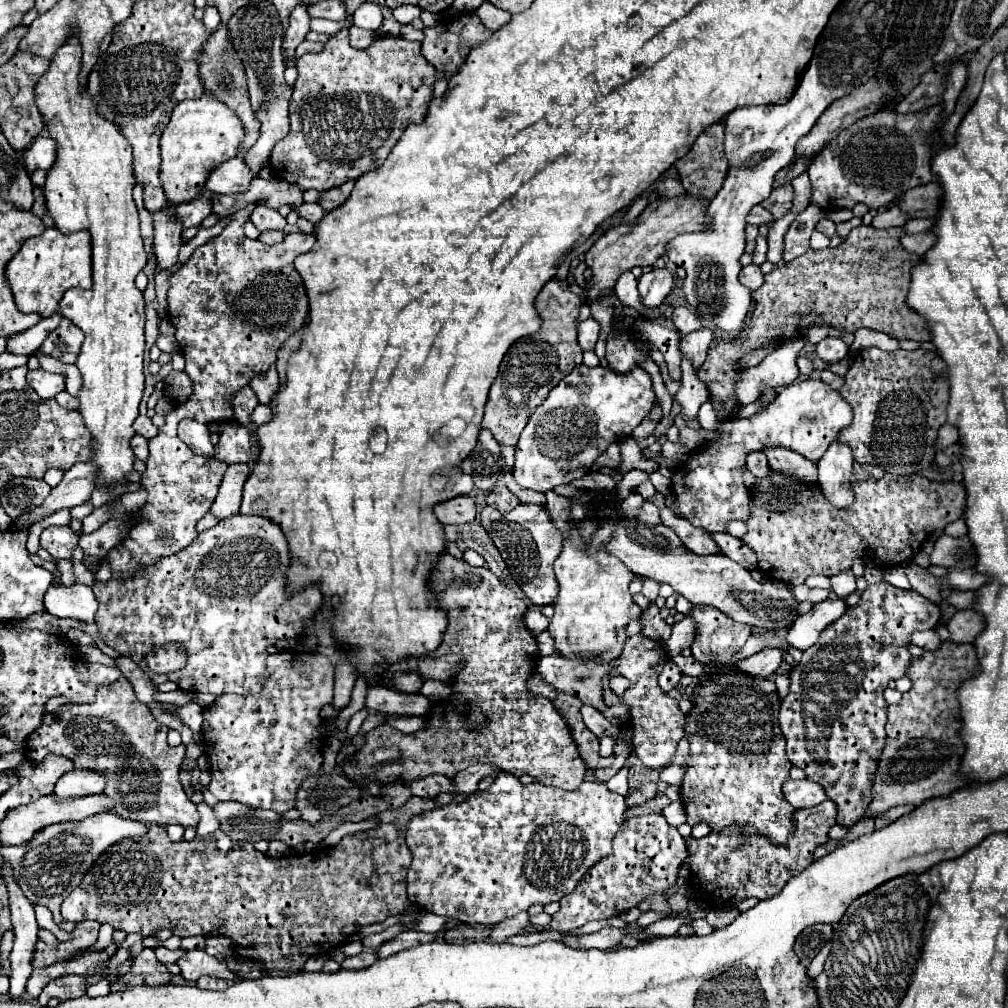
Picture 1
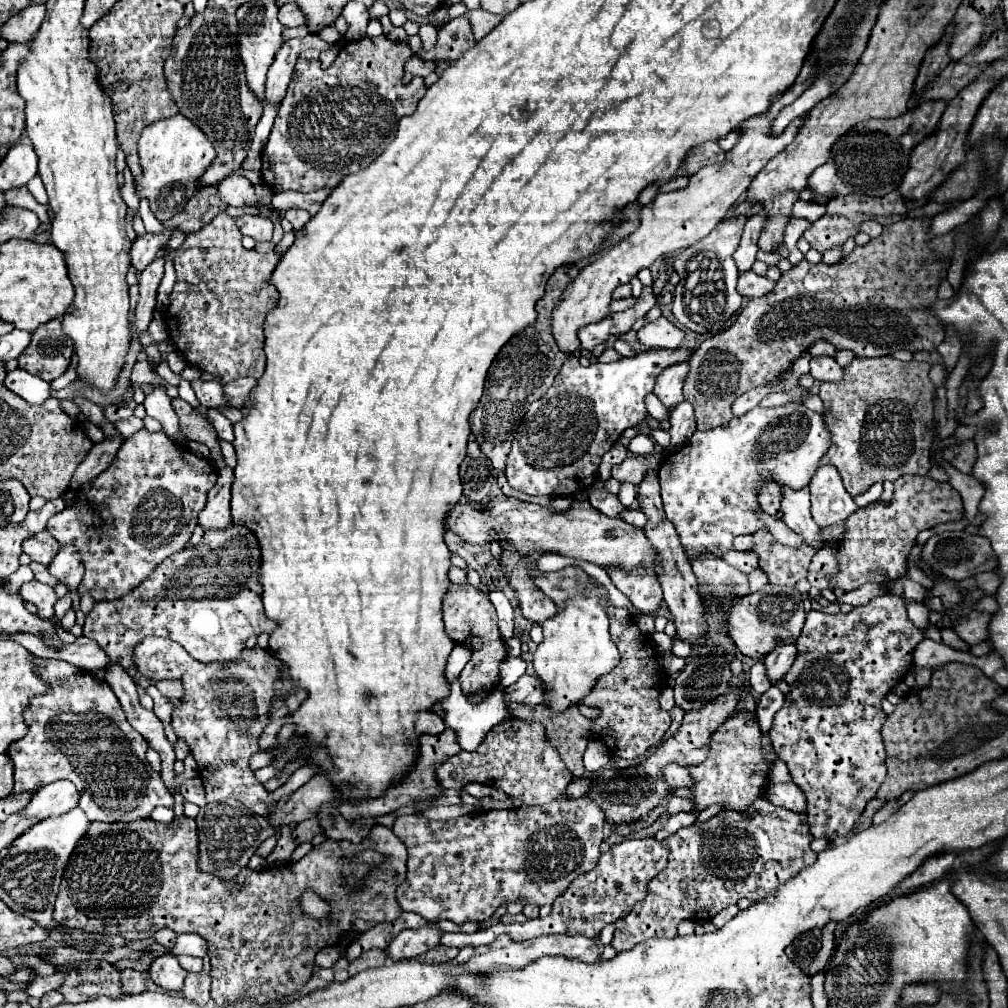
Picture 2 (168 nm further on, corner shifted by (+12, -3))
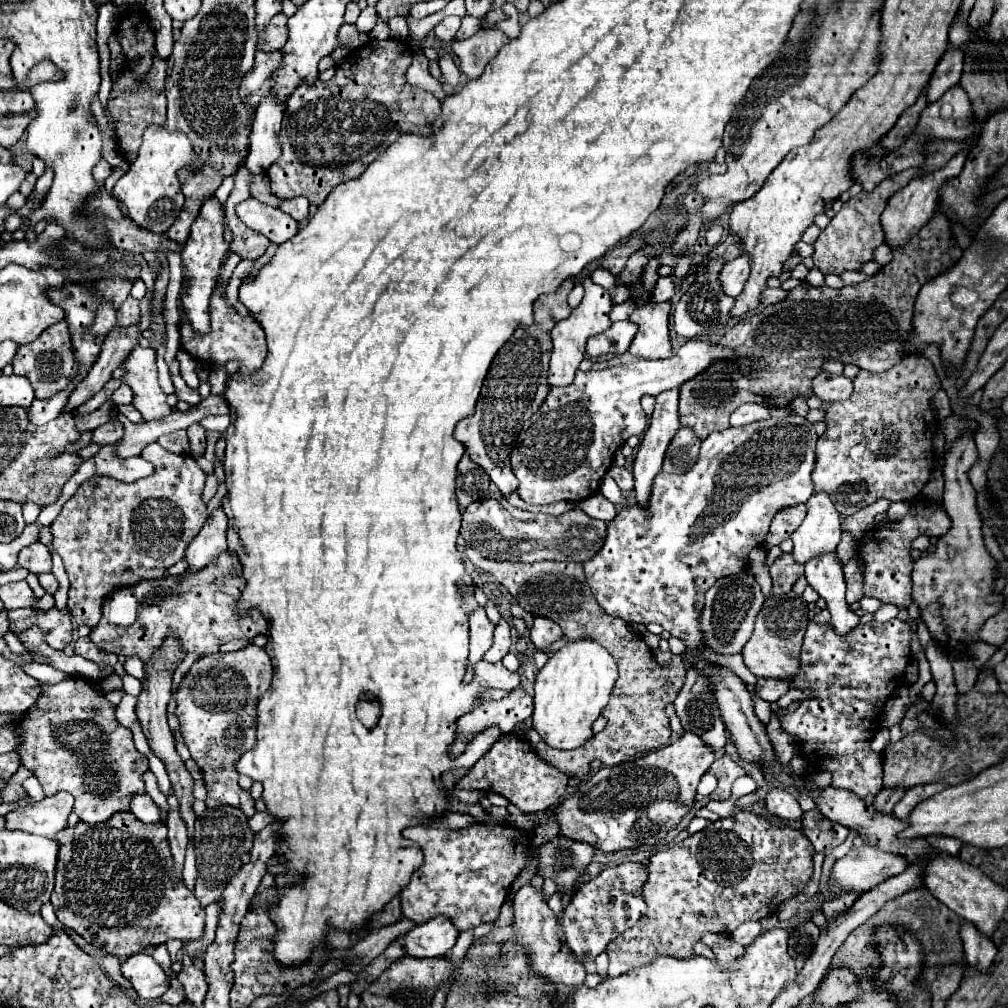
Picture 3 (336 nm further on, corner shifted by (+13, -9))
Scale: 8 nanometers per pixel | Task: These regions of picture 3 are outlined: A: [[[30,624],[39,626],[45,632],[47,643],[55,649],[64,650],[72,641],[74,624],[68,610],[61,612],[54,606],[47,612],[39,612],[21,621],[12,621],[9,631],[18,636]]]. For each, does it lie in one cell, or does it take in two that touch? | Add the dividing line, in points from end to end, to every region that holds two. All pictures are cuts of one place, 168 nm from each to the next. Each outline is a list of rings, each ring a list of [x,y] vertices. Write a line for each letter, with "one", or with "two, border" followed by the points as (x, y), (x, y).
A: one

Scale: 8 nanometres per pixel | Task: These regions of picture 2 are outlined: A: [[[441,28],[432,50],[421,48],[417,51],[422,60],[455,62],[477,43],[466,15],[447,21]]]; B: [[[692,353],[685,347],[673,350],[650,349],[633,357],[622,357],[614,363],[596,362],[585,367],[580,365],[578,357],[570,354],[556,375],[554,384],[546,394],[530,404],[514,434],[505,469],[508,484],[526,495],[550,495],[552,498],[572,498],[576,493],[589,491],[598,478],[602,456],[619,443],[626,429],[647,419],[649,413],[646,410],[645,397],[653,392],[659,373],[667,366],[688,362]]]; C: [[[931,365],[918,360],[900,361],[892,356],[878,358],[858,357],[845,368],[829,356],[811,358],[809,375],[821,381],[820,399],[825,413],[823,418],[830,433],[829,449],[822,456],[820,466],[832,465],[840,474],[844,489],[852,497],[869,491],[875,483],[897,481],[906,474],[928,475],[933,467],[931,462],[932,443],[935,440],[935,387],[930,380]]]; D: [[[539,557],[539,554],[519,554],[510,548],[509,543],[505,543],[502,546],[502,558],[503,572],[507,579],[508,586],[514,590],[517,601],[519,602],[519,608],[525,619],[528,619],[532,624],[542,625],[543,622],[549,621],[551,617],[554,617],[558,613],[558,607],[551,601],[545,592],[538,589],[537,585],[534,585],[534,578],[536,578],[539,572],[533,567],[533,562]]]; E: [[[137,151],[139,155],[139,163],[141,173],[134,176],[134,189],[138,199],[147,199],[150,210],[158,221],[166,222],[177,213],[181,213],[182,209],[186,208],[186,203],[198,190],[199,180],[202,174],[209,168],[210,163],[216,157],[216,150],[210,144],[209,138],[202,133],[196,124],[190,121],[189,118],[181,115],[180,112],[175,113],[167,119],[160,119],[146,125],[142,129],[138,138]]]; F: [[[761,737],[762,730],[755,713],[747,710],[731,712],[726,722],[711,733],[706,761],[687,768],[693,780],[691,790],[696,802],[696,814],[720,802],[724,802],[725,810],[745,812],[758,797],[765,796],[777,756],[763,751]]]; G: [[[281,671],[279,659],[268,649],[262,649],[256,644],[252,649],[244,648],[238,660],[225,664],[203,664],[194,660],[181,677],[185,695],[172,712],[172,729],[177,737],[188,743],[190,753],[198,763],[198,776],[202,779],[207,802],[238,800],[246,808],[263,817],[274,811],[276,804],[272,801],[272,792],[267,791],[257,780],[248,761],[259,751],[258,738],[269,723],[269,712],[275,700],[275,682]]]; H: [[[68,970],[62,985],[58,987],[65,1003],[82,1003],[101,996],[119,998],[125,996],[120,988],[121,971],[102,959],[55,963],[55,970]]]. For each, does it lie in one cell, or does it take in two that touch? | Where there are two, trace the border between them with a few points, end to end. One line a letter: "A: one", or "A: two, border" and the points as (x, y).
A: one
B: one
C: two, border (844, 368), (843, 375), (838, 381), (822, 382)
D: one
E: one
F: one
G: one
H: one

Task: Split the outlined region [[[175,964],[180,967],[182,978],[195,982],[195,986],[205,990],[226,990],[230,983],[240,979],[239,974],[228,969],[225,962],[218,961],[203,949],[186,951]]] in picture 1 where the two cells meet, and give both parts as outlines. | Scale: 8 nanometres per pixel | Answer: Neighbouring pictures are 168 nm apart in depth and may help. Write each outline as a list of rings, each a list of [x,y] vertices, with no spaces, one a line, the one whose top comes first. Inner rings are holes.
[[[194,949],[191,952],[186,951],[182,958],[175,962],[180,967],[181,977],[190,982],[197,982],[197,980],[204,976],[215,976],[230,983],[239,981],[238,973],[228,969],[225,962],[220,962],[215,956],[210,956],[203,949]]]
[[[207,975],[200,977],[195,984],[198,988],[212,991],[226,990],[226,988],[229,988],[229,985],[229,981]]]

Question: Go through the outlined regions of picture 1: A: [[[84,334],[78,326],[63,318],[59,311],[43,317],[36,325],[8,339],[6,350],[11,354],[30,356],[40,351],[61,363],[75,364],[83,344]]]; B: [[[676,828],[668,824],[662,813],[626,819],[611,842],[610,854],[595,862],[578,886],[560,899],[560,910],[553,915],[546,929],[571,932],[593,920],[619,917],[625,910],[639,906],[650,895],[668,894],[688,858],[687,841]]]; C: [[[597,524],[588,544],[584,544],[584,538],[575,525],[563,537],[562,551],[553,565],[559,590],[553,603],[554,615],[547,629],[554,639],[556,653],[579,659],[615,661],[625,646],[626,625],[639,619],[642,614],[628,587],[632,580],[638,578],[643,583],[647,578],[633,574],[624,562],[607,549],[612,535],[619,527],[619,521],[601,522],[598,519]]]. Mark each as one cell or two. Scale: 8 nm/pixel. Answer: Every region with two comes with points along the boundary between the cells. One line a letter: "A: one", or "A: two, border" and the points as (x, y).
A: two, border (62, 316), (58, 325), (43, 340), (38, 348), (39, 350)
B: one
C: one

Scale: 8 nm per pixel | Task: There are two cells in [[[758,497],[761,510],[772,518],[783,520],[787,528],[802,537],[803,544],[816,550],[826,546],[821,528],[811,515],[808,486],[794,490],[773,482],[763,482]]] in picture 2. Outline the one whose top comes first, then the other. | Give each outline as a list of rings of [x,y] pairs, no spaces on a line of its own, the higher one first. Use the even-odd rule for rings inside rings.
[[[763,482],[758,497],[761,510],[772,516],[772,518],[783,520],[783,511],[781,509],[783,486],[773,482]]]
[[[783,486],[783,498],[781,502],[783,521],[787,528],[794,534],[802,537],[803,544],[823,549],[827,541],[821,534],[821,528],[815,524],[811,515],[811,499],[808,486],[794,490]]]

